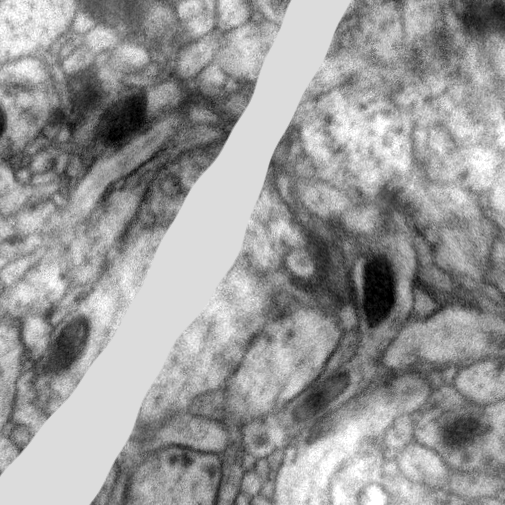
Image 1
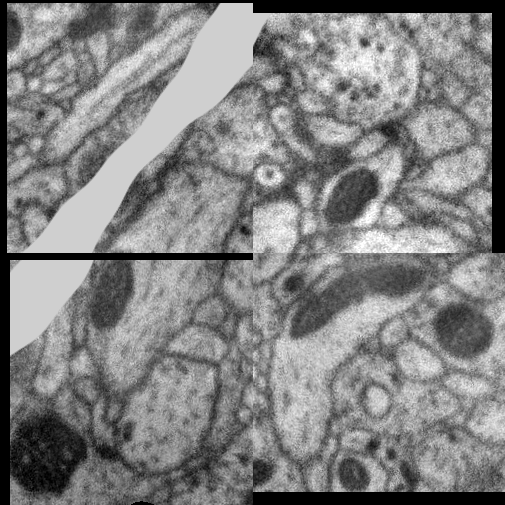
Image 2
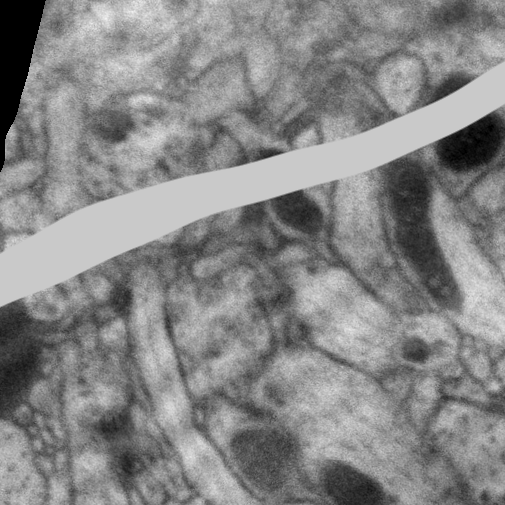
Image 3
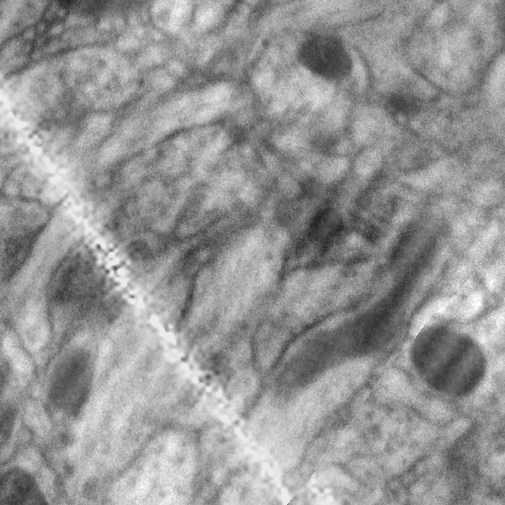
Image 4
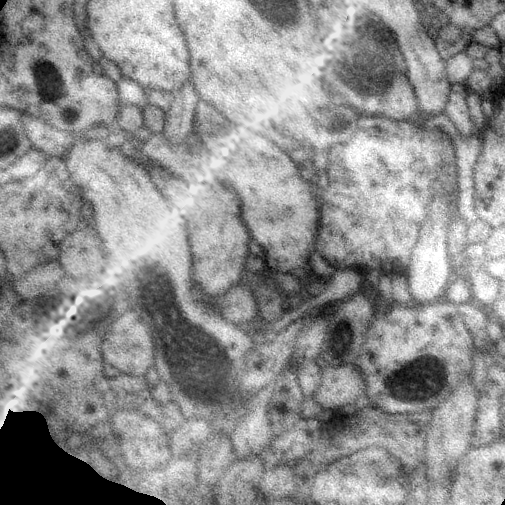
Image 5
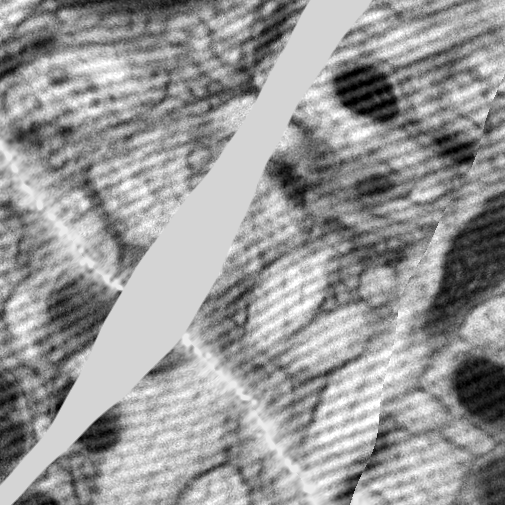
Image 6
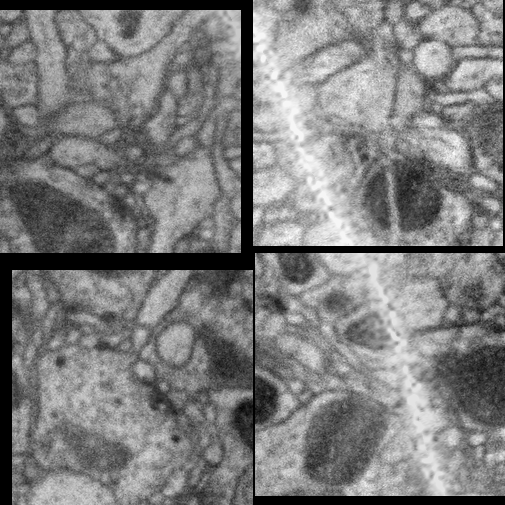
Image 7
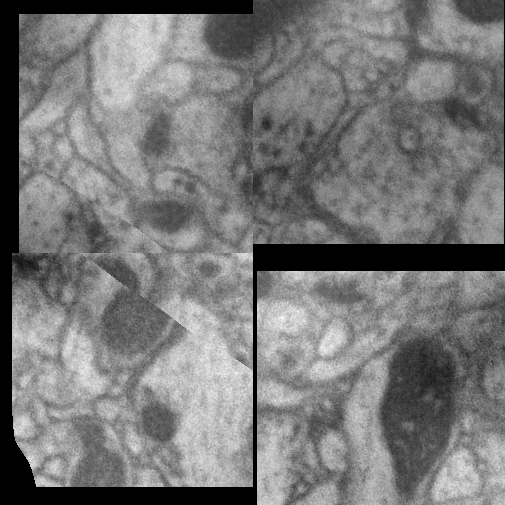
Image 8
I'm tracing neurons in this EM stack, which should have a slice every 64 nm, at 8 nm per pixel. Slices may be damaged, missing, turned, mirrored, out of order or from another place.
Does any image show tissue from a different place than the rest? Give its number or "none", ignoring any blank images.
7

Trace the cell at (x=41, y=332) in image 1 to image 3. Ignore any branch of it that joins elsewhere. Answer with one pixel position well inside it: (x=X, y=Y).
(x=153, y=350)

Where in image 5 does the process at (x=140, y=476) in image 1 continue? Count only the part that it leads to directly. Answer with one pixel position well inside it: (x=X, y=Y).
(x=131, y=19)

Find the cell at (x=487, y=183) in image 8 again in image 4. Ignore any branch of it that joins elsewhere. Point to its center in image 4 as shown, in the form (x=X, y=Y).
(x=229, y=296)

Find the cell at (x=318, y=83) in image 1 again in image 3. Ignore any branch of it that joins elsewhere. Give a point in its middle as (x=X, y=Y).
(x=66, y=196)

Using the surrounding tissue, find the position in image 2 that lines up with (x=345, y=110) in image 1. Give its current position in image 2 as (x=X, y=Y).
(x=346, y=45)

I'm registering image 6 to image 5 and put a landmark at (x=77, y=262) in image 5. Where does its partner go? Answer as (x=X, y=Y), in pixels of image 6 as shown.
(x=434, y=414)

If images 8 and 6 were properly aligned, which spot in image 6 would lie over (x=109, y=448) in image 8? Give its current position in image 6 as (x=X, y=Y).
(x=15, y=419)

